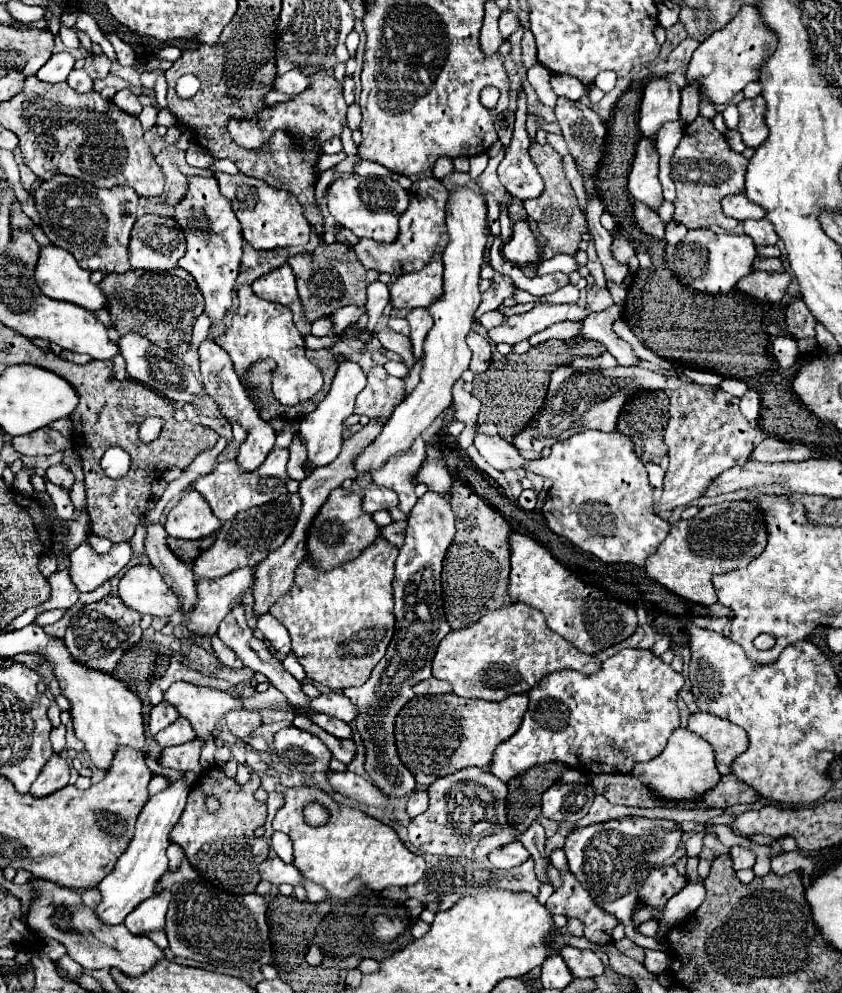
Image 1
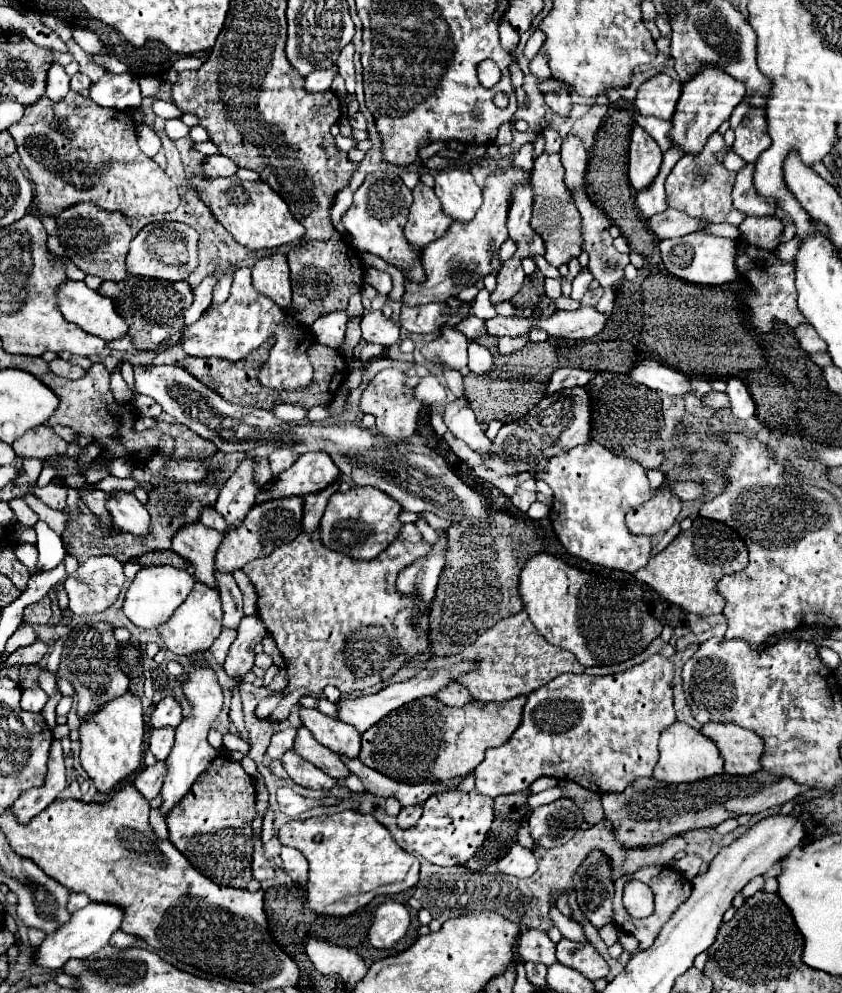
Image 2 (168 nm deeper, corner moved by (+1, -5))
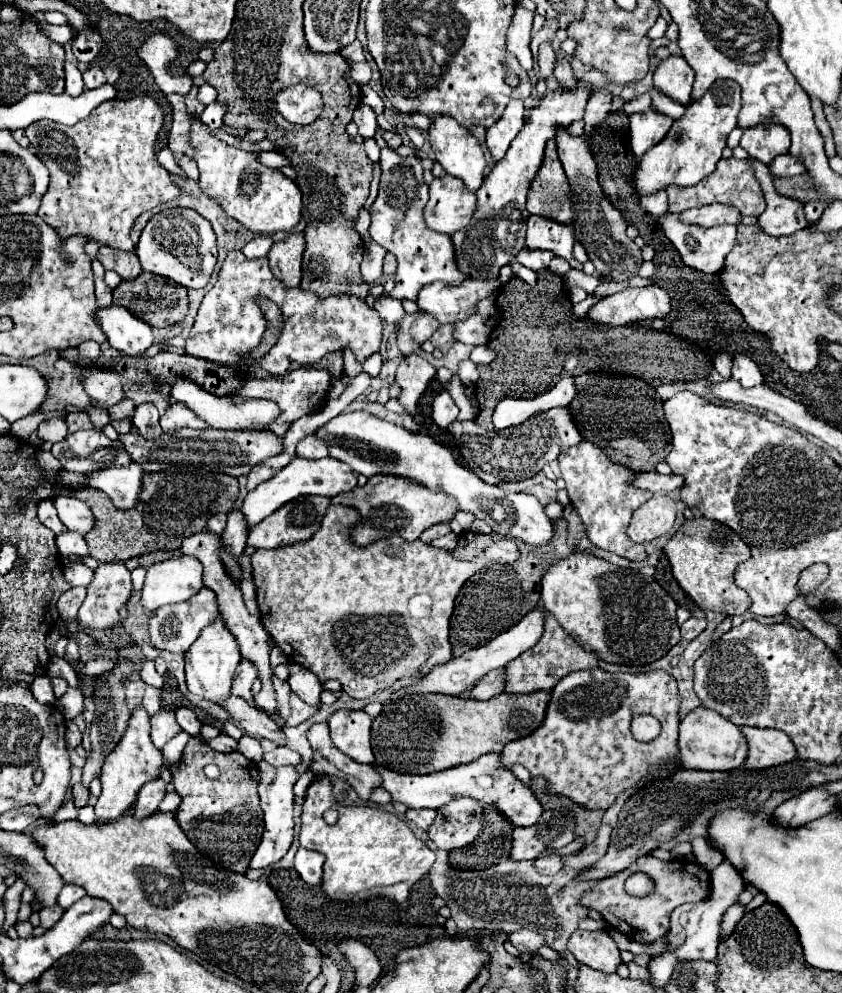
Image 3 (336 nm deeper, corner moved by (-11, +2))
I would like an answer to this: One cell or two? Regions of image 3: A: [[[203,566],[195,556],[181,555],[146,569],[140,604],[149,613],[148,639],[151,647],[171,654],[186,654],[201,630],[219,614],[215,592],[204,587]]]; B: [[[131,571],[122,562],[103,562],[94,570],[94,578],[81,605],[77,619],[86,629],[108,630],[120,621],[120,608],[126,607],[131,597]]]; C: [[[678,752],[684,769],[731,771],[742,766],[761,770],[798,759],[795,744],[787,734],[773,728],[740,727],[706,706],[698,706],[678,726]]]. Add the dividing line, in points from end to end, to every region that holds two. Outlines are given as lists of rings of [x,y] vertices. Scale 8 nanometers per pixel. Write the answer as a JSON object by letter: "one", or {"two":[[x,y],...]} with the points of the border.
{"A":{"two":[[204,587],[183,601],[161,605],[149,614]]},"B":"one","C":{"two":[[741,727],[740,730],[748,748],[743,765]]}}

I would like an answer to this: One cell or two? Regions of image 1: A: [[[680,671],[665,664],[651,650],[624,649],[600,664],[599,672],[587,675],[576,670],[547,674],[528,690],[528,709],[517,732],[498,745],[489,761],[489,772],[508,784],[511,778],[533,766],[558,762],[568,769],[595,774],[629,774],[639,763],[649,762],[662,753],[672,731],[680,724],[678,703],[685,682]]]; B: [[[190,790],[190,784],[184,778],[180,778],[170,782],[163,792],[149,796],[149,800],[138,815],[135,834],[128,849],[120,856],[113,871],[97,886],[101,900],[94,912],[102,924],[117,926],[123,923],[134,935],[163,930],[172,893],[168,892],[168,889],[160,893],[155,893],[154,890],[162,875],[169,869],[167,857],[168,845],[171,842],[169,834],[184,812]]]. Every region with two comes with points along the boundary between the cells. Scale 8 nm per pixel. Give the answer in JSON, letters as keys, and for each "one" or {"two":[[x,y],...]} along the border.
{"A":"one","B":{"two":[[155,894],[149,895],[144,899],[123,920],[123,923]]}}

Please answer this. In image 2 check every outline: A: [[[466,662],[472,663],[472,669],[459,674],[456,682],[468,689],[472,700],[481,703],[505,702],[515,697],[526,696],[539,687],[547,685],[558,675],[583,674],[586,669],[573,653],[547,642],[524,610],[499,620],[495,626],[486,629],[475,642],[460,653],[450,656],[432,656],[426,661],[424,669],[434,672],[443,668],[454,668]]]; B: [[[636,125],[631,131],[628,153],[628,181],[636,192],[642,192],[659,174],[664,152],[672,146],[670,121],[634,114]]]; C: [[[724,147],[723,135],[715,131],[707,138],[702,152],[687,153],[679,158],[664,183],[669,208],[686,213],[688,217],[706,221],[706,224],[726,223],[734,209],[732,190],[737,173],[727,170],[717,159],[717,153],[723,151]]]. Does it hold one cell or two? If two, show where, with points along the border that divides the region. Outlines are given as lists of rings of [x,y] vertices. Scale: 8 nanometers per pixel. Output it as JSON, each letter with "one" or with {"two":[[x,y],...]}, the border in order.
{"A":"one","B":{"two":[[636,124],[655,141],[663,152]]},"C":"one"}

